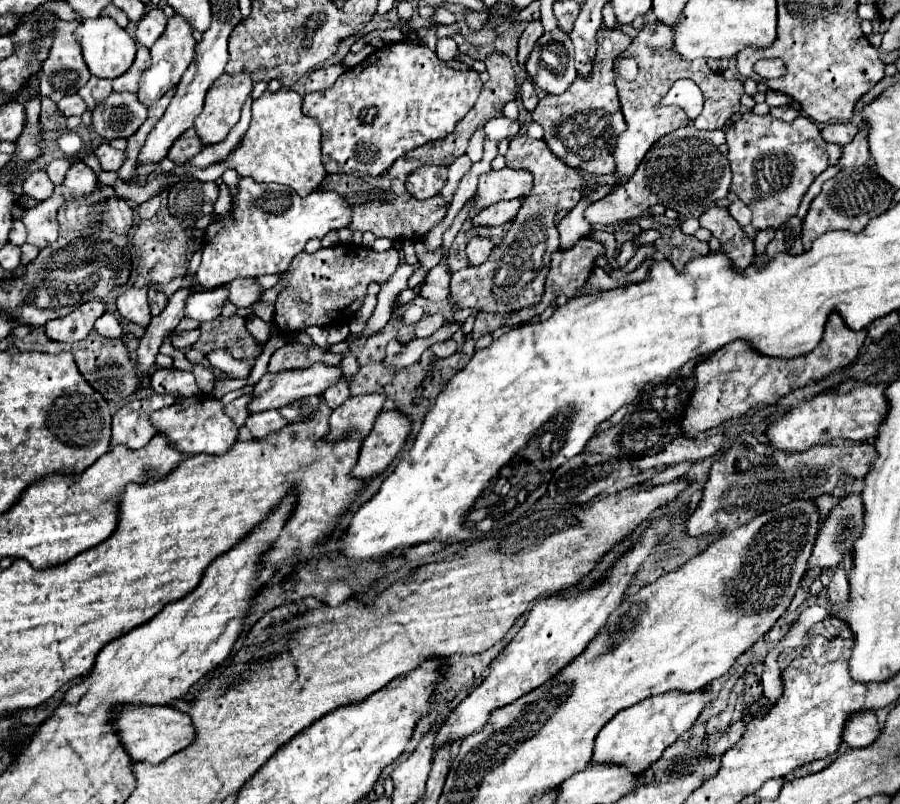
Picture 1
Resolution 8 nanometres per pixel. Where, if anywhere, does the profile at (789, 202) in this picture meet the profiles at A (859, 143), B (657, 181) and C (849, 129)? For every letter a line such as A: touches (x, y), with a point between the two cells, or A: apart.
A: touches (839, 155)
B: touches (727, 159)
C: touches (828, 141)

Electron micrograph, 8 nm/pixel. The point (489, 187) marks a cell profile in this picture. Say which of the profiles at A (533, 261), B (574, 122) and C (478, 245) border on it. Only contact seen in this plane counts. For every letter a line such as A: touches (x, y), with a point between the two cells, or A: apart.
A: touches (530, 177)
B: apart
C: apart

